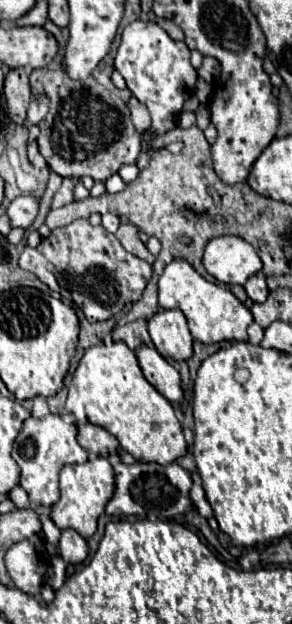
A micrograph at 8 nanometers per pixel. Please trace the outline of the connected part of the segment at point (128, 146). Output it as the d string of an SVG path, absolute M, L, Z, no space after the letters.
M50 20L44 28L48 32L54 32L58 40L58 58L40 70L34 70L30 74L30 86L34 96L46 94L50 98L50 110L38 124L40 154L44 156L48 168L62 178L90 176L94 180L106 180L112 174L116 174L120 166L136 164L136 158L142 150L142 136L136 134L134 128L124 130L130 122L128 100L132 94L130 90L118 90L110 80L110 74L114 70L114 56L108 54L84 84L70 80L60 68L60 58L68 40L68 30L54 26Z

